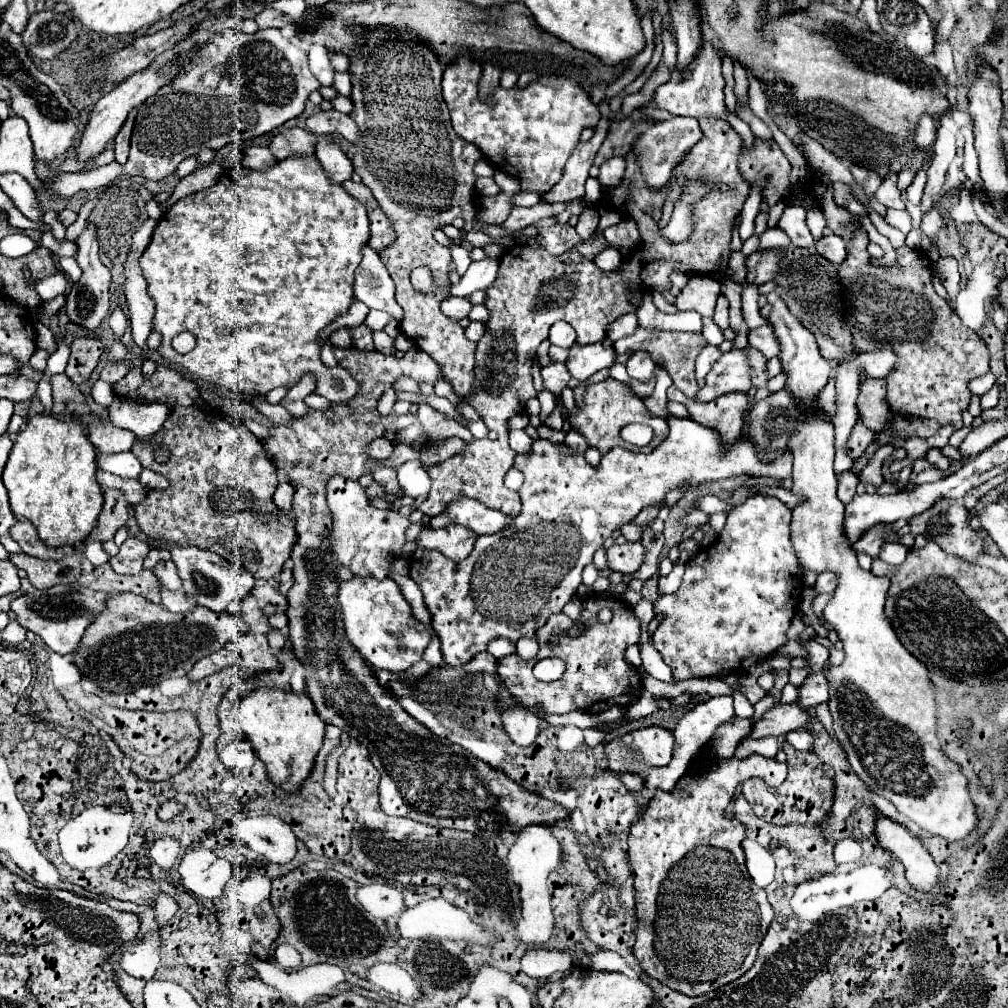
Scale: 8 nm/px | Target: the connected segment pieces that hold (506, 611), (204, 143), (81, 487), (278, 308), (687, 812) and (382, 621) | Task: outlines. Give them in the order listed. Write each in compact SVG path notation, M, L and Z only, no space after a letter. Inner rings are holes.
M670 416L670 436L650 454L638 454L638 452L630 452L626 448L612 448L608 454L602 456L600 464L594 468L590 466L586 460L584 460L584 454L582 452L572 452L570 446L566 446L564 442L552 442L552 440L544 440L544 438L536 438L532 442L532 448L530 452L522 452L522 454L516 454L516 460L514 460L514 468L520 470L524 474L524 484L522 488L518 490L520 498L522 498L522 512L514 518L512 524L508 524L506 528L502 528L500 532L496 534L488 534L488 536L478 536L476 542L474 542L474 548L470 552L468 558L456 562L452 558L446 558L440 550L428 550L428 548L416 548L416 552L410 556L410 578L420 586L422 594L424 594L424 604L426 608L430 610L432 614L432 628L434 632L438 634L440 638L440 644L442 644L442 654L444 654L444 660L446 664L450 666L460 666L460 664L466 664L468 660L472 660L478 652L484 652L488 648L488 642L494 640L494 638L508 638L510 642L518 642L522 636L534 636L536 630L540 626L546 624L548 616L550 614L558 614L562 612L562 608L566 606L566 602L570 602L570 598L576 594L578 586L582 584L582 570L586 564L592 564L592 556L594 552L604 544L604 540L608 536L612 536L614 530L618 530L620 526L624 526L626 522L630 522L644 506L652 504L652 502L660 502L666 492L670 490L688 490L688 488L694 488L702 482L710 482L710 480L722 480L722 478L736 478L736 476L772 476L772 478L790 478L792 476L792 452L790 448L786 448L778 458L770 460L770 462L764 462L762 458L758 458L758 450L754 446L754 442L748 438L748 434L736 438L732 444L724 444L724 440L720 438L720 434L716 430L710 430L708 426L702 426L690 418L674 418Z
M226 30L222 34L216 34L198 48L194 54L194 60L188 66L182 66L180 74L166 86L162 86L152 98L148 98L140 110L138 118L134 122L134 134L130 142L130 156L126 164L118 164L116 160L100 166L90 172L68 172L60 174L52 180L48 186L50 194L62 194L62 196L74 196L80 190L96 190L100 186L110 186L118 176L144 176L148 180L160 180L170 176L176 166L188 158L196 156L204 148L218 150L230 142L242 142L252 140L256 136L262 136L266 132L272 132L274 128L282 126L284 122L298 118L304 112L304 104L312 90L318 90L320 84L312 76L308 68L308 54L294 46L290 40L286 40L280 30L258 30L256 34L244 34L240 30Z
M44 412L34 414L18 432L10 458L4 466L4 486L14 514L28 518L48 546L74 546L74 542L82 542L94 528L102 510L102 490L96 480L96 448L90 442L88 428L82 424L84 422L78 414L66 414L64 418L56 418L54 414L46 416Z
M314 154L288 156L284 160L278 160L268 170L250 170L250 168L240 164L236 168L224 172L214 186L204 188L200 192L194 192L186 198L180 198L174 206L170 206L164 212L164 216L158 220L156 230L152 234L152 242L148 244L144 254L140 256L142 276L148 282L148 294L156 304L156 314L154 314L154 320L152 320L152 328L162 336L162 344L158 348L160 356L170 364L176 364L176 366L184 368L196 380L202 380L204 384L220 386L220 388L226 388L226 390L234 390L242 396L248 396L246 400L252 400L256 396L266 396L270 390L274 390L278 386L292 388L300 382L302 376L312 374L316 378L314 394L328 398L332 404L350 402L360 392L360 384L348 370L328 368L320 360L320 340L318 338L320 338L320 332L326 326L330 326L338 316L348 312L350 304L354 302L354 274L356 274L356 268L362 262L362 248L366 248L368 240L370 240L370 224L368 224L366 208L358 200L354 200L342 188L342 184L334 184L328 178L328 174L324 172L324 168L320 166L320 162ZM180 332L192 332L196 336L196 348L188 354L176 354L174 348L172 348L172 338Z
M710 746L702 748L696 758L698 768L690 768L672 792L656 790L648 808L630 826L628 836L628 858L632 862L636 890L634 956L648 976L686 996L716 990L750 970L756 950L774 918L766 892L754 884L746 870L742 850L746 826L738 818L730 818L726 810L738 784L748 778L760 776L768 786L780 786L786 780L786 764L760 754L750 754L744 760L736 756L722 758L710 750Z
M356 576L348 582L340 582L338 602L342 606L344 630L348 640L372 664L372 668L400 674L420 662L424 650L432 642L430 628L414 618L412 606L402 596L398 584L390 578L372 580Z

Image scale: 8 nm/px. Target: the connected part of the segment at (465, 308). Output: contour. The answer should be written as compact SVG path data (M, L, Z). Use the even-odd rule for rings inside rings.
M448 298L442 302L442 312L456 320L466 318L470 310L472 310L472 302L468 298Z

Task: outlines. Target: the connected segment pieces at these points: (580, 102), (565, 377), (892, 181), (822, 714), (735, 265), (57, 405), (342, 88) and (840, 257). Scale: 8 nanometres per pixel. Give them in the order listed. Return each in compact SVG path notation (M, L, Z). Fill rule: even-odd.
M458 58L454 66L444 70L442 90L456 134L476 144L500 170L520 178L522 190L538 194L550 190L562 178L564 164L580 142L580 132L598 124L596 104L576 82L550 76L528 84L524 90L516 86L510 90L498 88L488 102L482 102L476 98L480 74L482 68L470 58Z
M552 362L552 364L548 364L548 366L544 366L540 370L540 374L542 374L542 380L544 380L544 388L550 390L556 396L560 396L562 388L570 380L570 374L568 374L564 362Z
M890 172L884 180L882 180L882 186L878 188L876 192L876 198L886 206L886 208L898 208L898 210L904 210L904 202L900 198L900 190L896 186L898 182L898 174L896 172Z
M819 704L818 706L815 706L815 711L816 711L816 716L819 719L819 721L823 724L824 728L827 730L829 735L833 738L836 739L834 736L833 730L833 720L832 716L828 710L828 704Z
M736 250L736 252L732 252L732 254L730 254L728 268L730 268L728 276L730 276L734 282L738 282L738 284L744 284L748 270L746 270L746 256L744 256L740 250Z
M54 374L50 378L50 386L52 386L52 398L54 398L52 412L58 416L66 414L66 408L72 400L84 400L82 392L74 390L74 384L70 382L70 378L66 374Z
M336 74L334 80L336 80L336 82L334 82L334 88L336 88L342 96L350 96L350 92L352 92L350 76L348 76L348 74Z
M834 234L830 236L822 236L818 242L816 242L816 250L818 254L822 254L826 260L834 262L834 264L842 264L846 260L846 242Z

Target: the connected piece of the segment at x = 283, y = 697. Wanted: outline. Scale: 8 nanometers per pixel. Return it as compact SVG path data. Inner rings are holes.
M256 688L246 692L234 716L246 738L254 744L260 760L266 764L270 780L282 790L298 790L306 774L310 774L314 758L322 748L324 720L318 716L312 698L306 692L292 692L282 688Z

